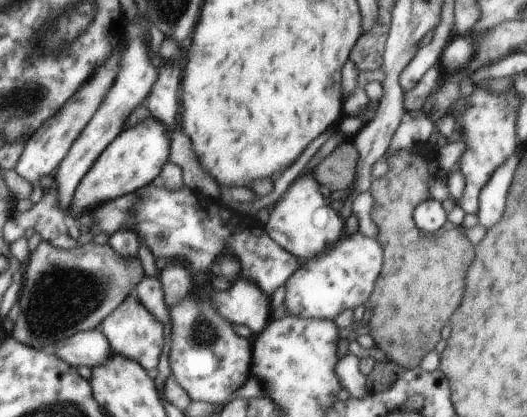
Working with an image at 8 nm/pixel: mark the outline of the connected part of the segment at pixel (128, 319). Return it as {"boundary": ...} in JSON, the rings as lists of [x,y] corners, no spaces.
{"boundary":[[[135,294],[131,295],[114,313],[110,314],[100,328],[110,340],[114,353],[139,361],[152,375],[155,373],[156,367],[160,363],[162,349],[164,349],[164,342],[162,342],[164,327]]]}

